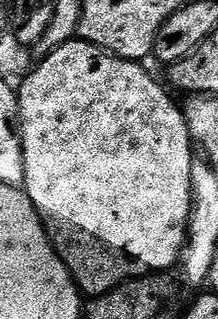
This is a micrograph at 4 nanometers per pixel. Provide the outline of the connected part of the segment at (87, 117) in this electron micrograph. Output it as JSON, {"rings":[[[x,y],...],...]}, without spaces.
{"rings":[[[72,40],[63,44],[57,51],[51,52],[46,58],[40,59],[36,63],[37,67],[26,76],[22,82],[19,82],[19,89],[17,91],[17,99],[19,100],[19,112],[21,113],[21,121],[19,129],[21,131],[21,143],[23,144],[23,152],[25,153],[25,172],[23,175],[23,189],[29,195],[30,200],[33,202],[33,207],[37,209],[37,214],[41,221],[45,224],[45,233],[49,235],[49,241],[52,242],[54,250],[57,255],[63,259],[65,266],[69,270],[69,275],[73,277],[73,281],[77,283],[78,290],[82,295],[89,298],[98,298],[100,294],[106,294],[115,289],[116,286],[122,286],[123,283],[129,281],[130,278],[139,278],[148,276],[154,272],[169,272],[178,265],[179,259],[182,257],[187,241],[187,231],[189,229],[189,218],[193,215],[193,172],[195,163],[193,163],[193,149],[195,150],[195,143],[193,137],[189,134],[189,125],[185,119],[184,109],[180,105],[176,106],[173,103],[174,95],[170,93],[164,85],[160,86],[147,71],[144,70],[144,65],[141,62],[131,62],[127,58],[119,58],[116,54],[109,53],[108,50],[103,50],[99,46],[93,45],[92,42],[84,40]]]}

